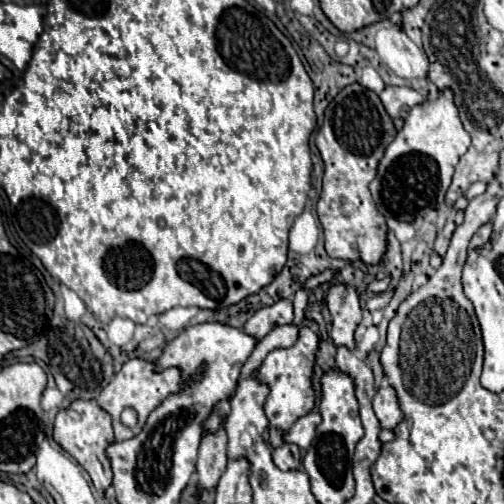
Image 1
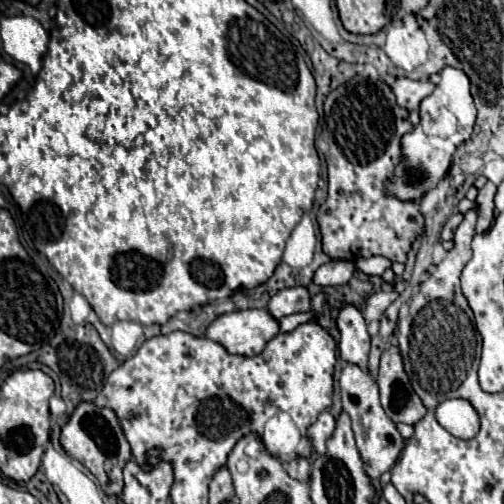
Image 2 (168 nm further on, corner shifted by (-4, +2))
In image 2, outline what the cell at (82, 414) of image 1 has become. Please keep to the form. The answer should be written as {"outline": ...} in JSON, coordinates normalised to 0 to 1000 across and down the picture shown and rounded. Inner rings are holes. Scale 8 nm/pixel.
{"outline":[[[173,796],[157,800],[121,851],[121,883],[141,907],[153,907],[153,915],[161,915],[192,946],[200,970],[212,982],[240,982],[244,970],[240,935],[244,923],[260,911],[260,891],[224,812],[192,808],[188,800],[173,800]],[[208,919],[212,919],[212,935],[208,935]]]}

